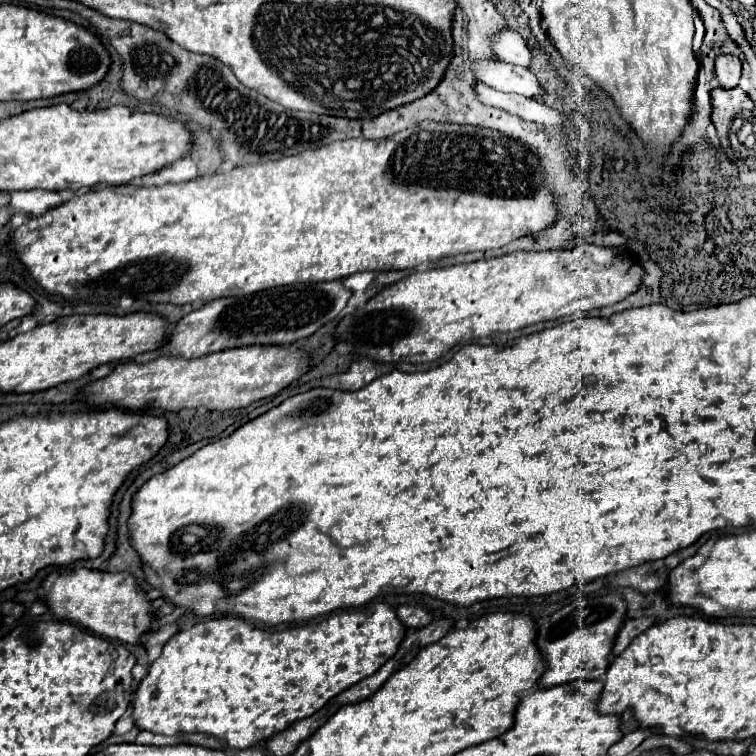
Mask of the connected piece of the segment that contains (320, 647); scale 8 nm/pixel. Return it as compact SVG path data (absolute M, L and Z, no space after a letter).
M370 603L368 609L358 609L358 611L342 611L342 613L334 613L324 621L318 623L308 623L308 625L298 625L298 627L290 627L284 631L266 631L268 635L262 635L262 629L250 627L246 625L244 619L238 617L222 617L222 619L210 619L210 621L202 621L196 623L194 627L176 633L166 645L162 655L150 665L150 677L146 677L142 681L142 685L136 689L134 693L134 703L132 703L132 717L136 721L136 725L140 729L152 731L156 735L174 735L184 739L188 745L200 745L206 749L220 749L220 751L228 751L228 749L250 749L256 743L268 741L270 737L274 737L276 733L288 729L294 721L304 719L314 715L316 711L320 711L332 697L336 697L338 693L342 693L344 689L352 687L354 683L358 683L364 677L374 675L398 649L400 641L404 639L406 627L404 623L398 619L396 611L388 605L388 603Z

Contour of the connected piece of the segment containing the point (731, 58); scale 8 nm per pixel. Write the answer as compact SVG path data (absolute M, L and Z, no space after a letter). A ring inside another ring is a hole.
M720 55L716 59L716 77L720 87L736 87L740 81L742 61L738 55Z

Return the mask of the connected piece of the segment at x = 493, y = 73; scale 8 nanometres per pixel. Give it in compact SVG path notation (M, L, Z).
M504 61L476 63L474 73L476 73L478 81L482 81L498 91L518 93L524 97L546 95L546 89L540 85L538 77L532 71L528 71L524 67L516 67L512 63L504 63Z

